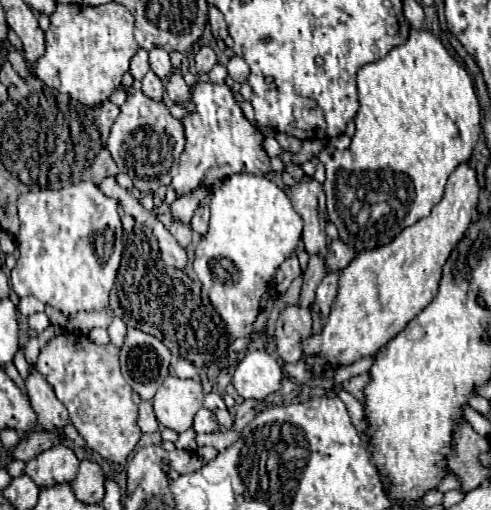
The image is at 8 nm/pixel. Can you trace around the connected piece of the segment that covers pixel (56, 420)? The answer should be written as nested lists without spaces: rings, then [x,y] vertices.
[[[30,364],[30,374],[24,378],[24,386],[28,392],[28,400],[32,404],[32,408],[38,414],[38,422],[46,428],[46,430],[56,430],[56,428],[64,428],[64,438],[74,442],[74,446],[86,446],[84,438],[74,430],[70,418],[68,418],[68,410],[64,408],[64,404],[56,398],[52,386],[48,384],[48,380],[36,370],[34,364]]]

